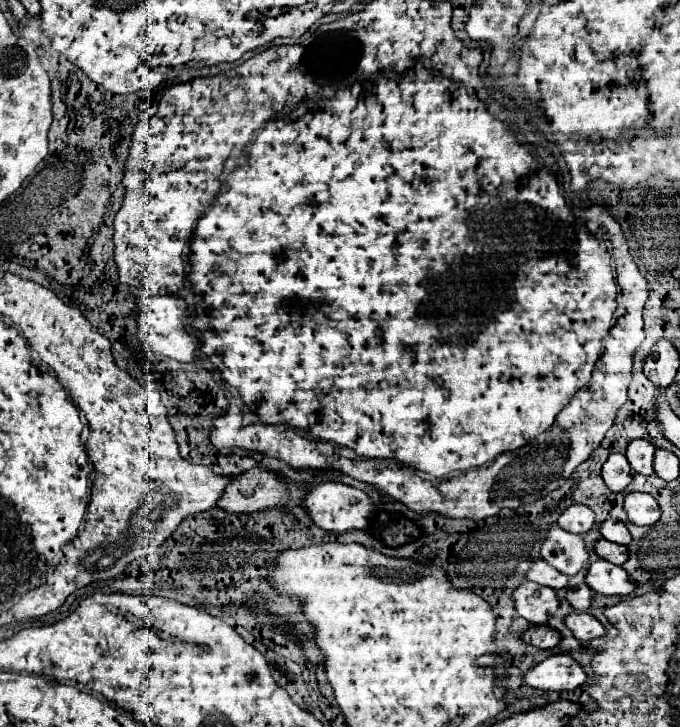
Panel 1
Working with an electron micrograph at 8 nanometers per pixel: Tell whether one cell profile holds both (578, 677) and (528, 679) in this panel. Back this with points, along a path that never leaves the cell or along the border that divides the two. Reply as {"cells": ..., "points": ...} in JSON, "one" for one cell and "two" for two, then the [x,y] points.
{"cells":"one","points":[[572,683]]}

